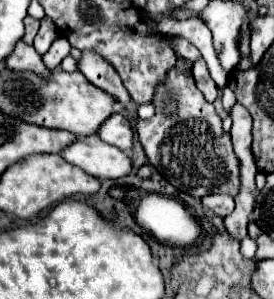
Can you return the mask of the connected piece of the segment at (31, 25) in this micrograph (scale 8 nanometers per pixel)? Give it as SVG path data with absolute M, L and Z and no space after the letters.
M26 16L24 24L26 24L26 34L24 34L24 38L22 38L22 40L24 40L26 44L32 44L34 36L36 36L36 32L38 32L38 26L40 26L40 22L38 22L36 18L32 18L32 16Z

